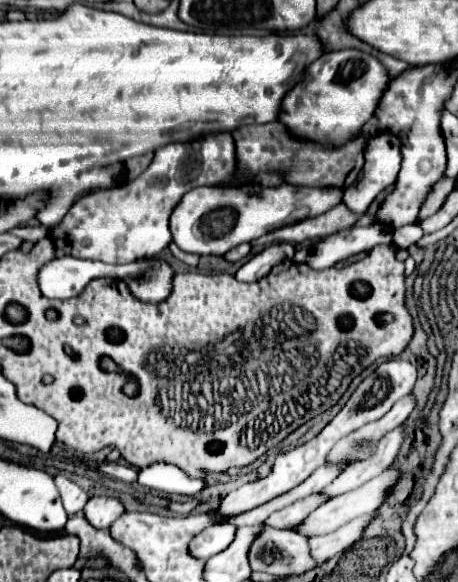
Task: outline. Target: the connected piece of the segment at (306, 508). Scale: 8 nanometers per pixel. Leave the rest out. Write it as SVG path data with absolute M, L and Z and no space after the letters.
M326 493L308 495L308 497L304 497L304 499L294 501L292 505L288 505L288 507L284 507L284 509L272 513L272 515L266 519L266 523L268 523L268 525L274 525L274 527L284 527L284 525L288 527L288 525L292 525L292 523L300 523L300 521L304 521L314 509L318 509L322 503L326 503L328 499L330 499L330 497L328 497Z

